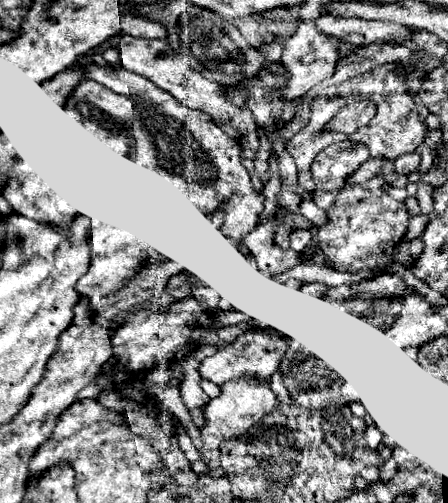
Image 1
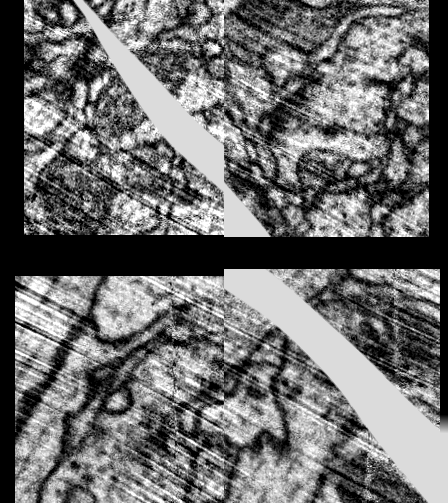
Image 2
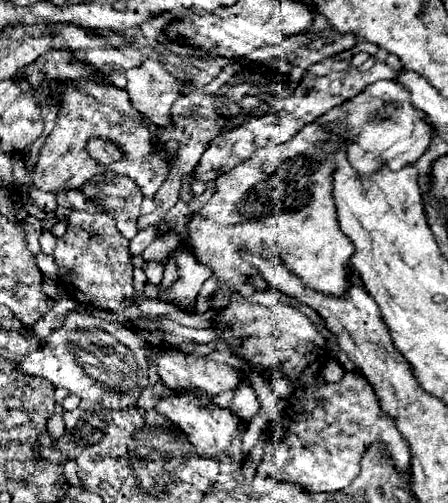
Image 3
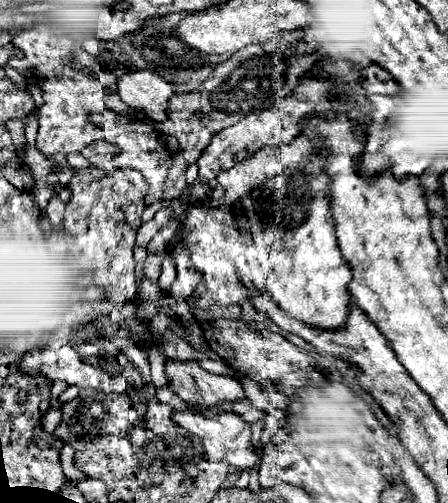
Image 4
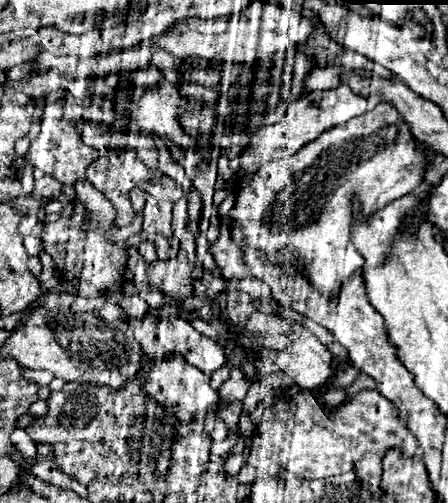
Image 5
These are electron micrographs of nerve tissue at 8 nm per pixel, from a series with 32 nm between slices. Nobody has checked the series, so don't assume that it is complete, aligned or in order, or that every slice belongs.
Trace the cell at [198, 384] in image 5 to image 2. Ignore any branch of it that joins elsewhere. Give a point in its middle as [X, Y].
[218, 473]

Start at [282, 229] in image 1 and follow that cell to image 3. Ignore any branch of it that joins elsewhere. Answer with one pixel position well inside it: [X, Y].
[170, 275]

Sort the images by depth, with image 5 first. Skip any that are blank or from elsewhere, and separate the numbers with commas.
5, 1, 3, 4, 2

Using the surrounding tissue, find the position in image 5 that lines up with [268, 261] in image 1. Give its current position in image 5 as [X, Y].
[179, 276]

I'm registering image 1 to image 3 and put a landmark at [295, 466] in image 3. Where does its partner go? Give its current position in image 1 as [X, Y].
[147, 452]

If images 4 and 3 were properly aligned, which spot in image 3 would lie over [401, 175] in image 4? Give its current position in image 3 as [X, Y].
[396, 162]

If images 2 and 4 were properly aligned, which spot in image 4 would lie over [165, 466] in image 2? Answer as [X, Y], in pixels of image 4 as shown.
[289, 439]

